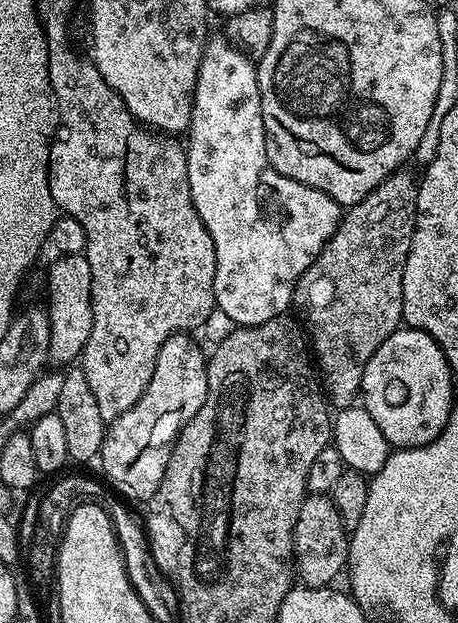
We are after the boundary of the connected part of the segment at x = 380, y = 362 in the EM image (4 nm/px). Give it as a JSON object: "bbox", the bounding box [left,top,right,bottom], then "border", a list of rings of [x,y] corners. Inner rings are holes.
{"bbox":[360,327,436,449],"border":[[[401,327],[390,335],[390,339],[386,339],[386,343],[378,347],[378,351],[374,351],[370,363],[366,363],[366,371],[360,384],[362,404],[370,411],[374,423],[382,427],[389,446],[418,449],[421,445],[428,445],[436,440],[433,433],[408,433],[408,429],[424,429],[424,409],[420,409],[420,401],[416,401],[416,405],[408,405],[408,393],[416,393],[416,389],[424,385],[420,369],[412,373],[412,365],[424,365],[424,361],[420,361],[420,341],[431,338],[429,333],[420,337],[420,329]],[[412,341],[416,341],[416,349],[412,349]],[[412,357],[416,357],[416,361],[412,361]],[[392,409],[396,409],[396,413],[392,413]]]}

